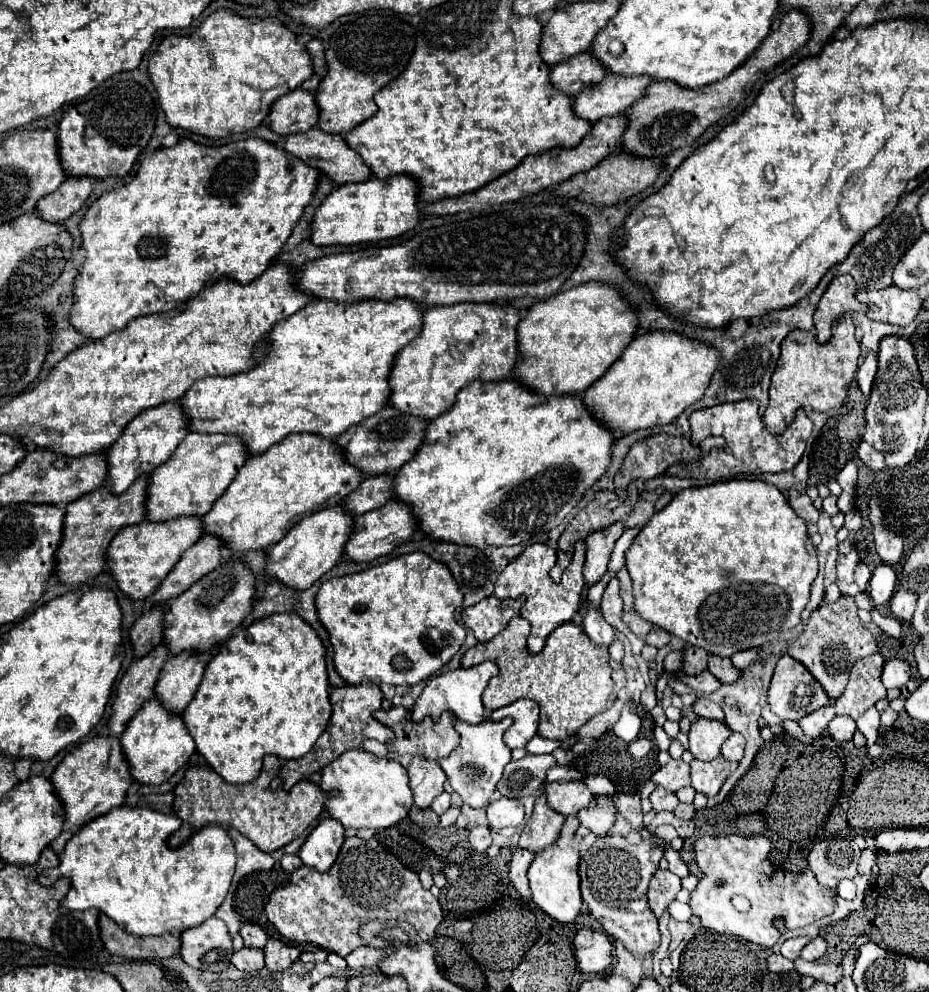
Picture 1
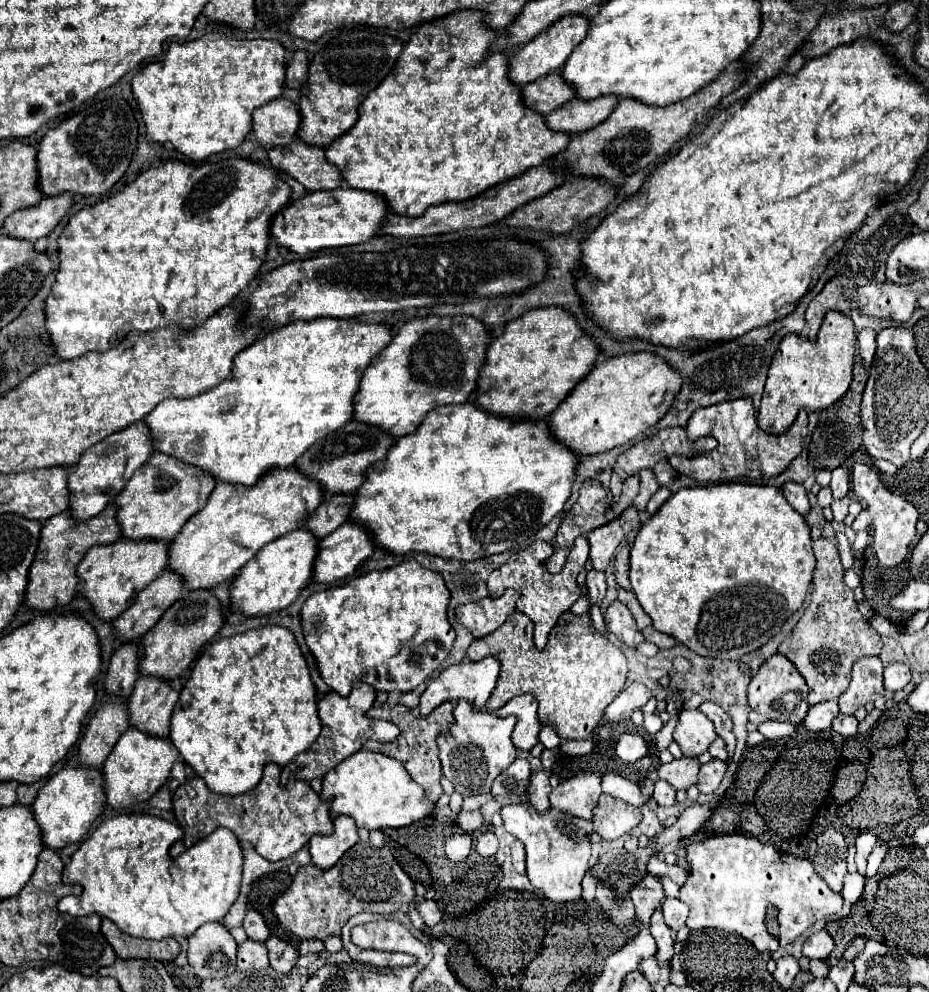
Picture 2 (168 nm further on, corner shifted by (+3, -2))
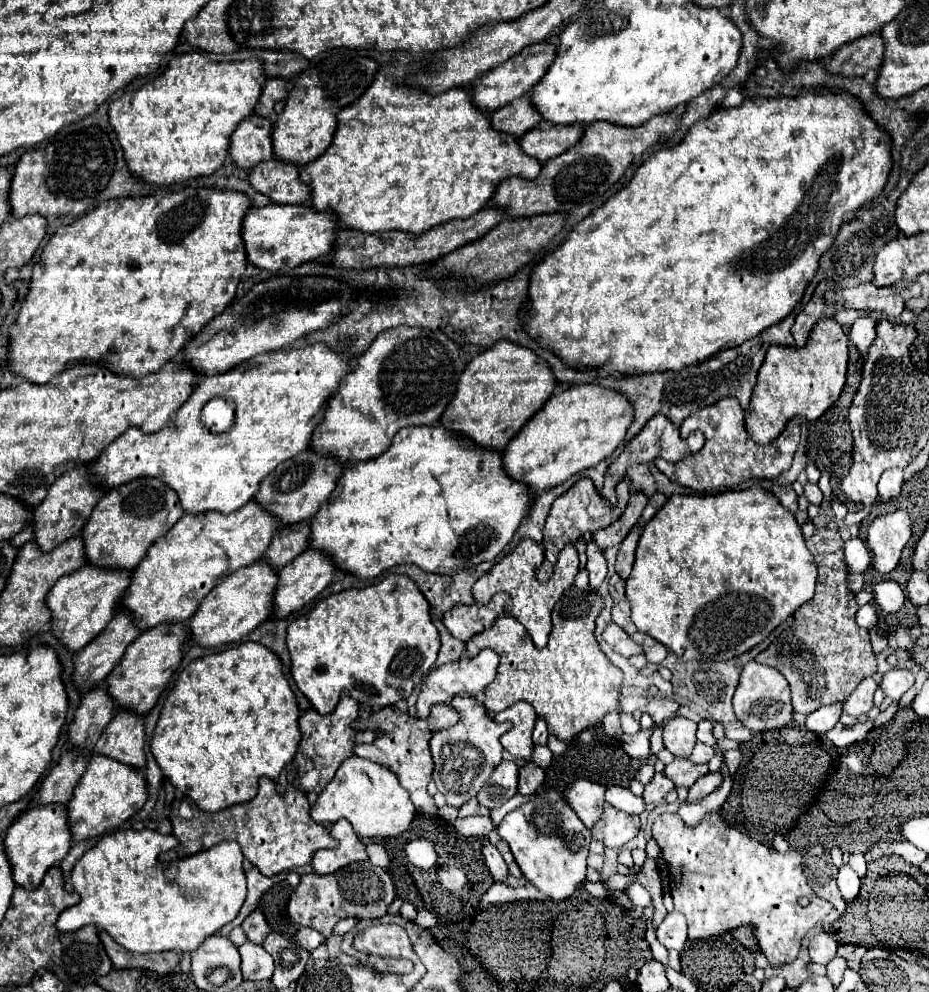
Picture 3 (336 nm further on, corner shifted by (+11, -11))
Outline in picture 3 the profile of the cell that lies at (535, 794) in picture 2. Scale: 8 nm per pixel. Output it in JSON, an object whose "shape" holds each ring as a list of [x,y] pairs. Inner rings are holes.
{"shape":[[[526,761],[518,769],[518,793],[520,795],[532,795],[544,781],[544,771],[534,763]]]}

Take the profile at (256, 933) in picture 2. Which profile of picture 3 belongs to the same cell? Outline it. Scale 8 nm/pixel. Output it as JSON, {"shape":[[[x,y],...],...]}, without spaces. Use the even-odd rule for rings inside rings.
{"shape":[[[258,909],[252,911],[252,913],[244,919],[242,927],[244,927],[248,939],[250,939],[252,943],[258,943],[258,945],[260,945],[260,943],[264,941],[264,937],[270,933],[268,921],[266,921],[266,917],[262,915],[262,911],[258,911]]]}

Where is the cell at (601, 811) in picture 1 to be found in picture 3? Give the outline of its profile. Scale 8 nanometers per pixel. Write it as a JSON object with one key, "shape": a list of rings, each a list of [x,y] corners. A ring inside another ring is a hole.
{"shape":[[[604,805],[604,817],[592,827],[592,837],[600,839],[606,847],[622,847],[634,839],[640,831],[640,819],[636,815],[622,813],[612,805]]]}

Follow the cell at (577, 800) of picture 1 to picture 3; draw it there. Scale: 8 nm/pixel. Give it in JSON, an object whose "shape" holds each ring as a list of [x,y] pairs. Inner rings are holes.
{"shape":[[[578,779],[566,793],[568,803],[572,805],[572,809],[576,809],[578,817],[582,819],[582,823],[588,829],[592,829],[592,825],[596,825],[602,817],[604,791],[606,791],[606,787],[600,783],[592,783],[588,779]]]}

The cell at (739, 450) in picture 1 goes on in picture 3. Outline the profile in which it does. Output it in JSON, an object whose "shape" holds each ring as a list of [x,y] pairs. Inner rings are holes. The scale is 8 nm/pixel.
{"shape":[[[736,397],[718,399],[714,405],[708,405],[700,411],[692,413],[682,423],[680,435],[682,435],[682,439],[686,439],[690,433],[702,431],[706,437],[704,447],[698,453],[688,455],[678,463],[672,463],[672,465],[664,463],[658,467],[670,477],[670,481],[676,481],[684,487],[698,491],[698,493],[718,493],[718,491],[732,489],[732,487],[736,487],[744,481],[750,481],[750,479],[774,479],[774,477],[778,477],[782,471],[786,471],[792,465],[792,457],[794,457],[794,451],[796,451],[798,441],[800,441],[798,417],[792,417],[788,421],[788,427],[780,433],[776,443],[760,447],[746,433],[744,414]]]}

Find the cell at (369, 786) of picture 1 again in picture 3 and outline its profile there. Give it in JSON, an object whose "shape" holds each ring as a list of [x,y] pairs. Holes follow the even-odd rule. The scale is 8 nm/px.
{"shape":[[[352,755],[338,767],[334,779],[318,795],[318,801],[310,813],[316,823],[336,823],[344,817],[352,823],[360,837],[396,837],[410,827],[416,809],[410,795],[400,787],[394,771]]]}

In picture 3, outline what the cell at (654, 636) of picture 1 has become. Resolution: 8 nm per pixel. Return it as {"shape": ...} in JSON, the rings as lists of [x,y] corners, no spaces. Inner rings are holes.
{"shape":[[[636,631],[634,635],[630,635],[630,639],[634,639],[638,645],[642,645],[644,655],[650,663],[662,663],[668,655],[668,649],[662,643],[658,643],[656,639],[652,639],[650,635],[646,635],[642,631]]]}

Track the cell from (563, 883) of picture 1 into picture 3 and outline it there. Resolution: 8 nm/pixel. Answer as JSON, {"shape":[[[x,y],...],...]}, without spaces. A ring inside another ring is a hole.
{"shape":[[[548,777],[538,789],[536,799],[530,799],[502,819],[498,833],[510,845],[524,877],[554,901],[568,899],[584,881],[588,845],[592,841],[590,829],[568,805],[562,791],[548,789]]]}

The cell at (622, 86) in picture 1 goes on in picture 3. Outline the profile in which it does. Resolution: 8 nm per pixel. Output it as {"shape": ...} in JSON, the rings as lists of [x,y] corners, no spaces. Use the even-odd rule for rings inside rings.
{"shape":[[[540,121],[534,129],[530,129],[520,139],[522,153],[546,163],[552,157],[568,151],[576,141],[580,141],[582,129],[580,125],[572,125],[572,129],[564,129],[564,125],[548,125],[548,121]]]}

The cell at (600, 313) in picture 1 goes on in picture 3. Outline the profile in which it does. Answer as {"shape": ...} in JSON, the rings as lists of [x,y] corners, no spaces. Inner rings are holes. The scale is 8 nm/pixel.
{"shape":[[[500,341],[500,345],[482,351],[468,363],[460,375],[454,399],[440,417],[440,425],[448,431],[470,437],[470,441],[482,449],[502,451],[526,421],[546,403],[554,387],[556,381],[544,359],[530,349],[522,349],[510,341]]]}

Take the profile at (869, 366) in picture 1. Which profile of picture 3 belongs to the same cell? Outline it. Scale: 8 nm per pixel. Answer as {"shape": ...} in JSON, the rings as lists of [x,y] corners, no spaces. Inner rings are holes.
{"shape":[[[866,315],[866,317],[858,317],[852,327],[850,327],[850,341],[858,347],[858,351],[862,355],[866,355],[868,347],[872,345],[876,337],[876,319]]]}

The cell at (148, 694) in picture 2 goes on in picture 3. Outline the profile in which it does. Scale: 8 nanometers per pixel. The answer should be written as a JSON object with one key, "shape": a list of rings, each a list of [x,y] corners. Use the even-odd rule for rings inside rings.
{"shape":[[[120,709],[102,731],[94,753],[142,769],[146,765],[144,737],[144,717]]]}

